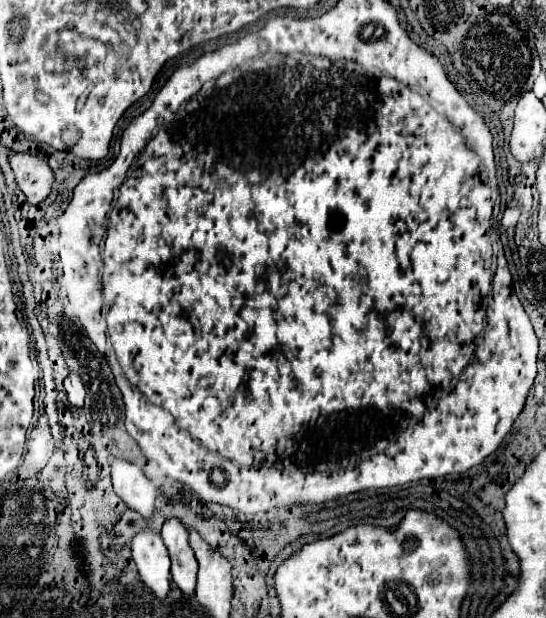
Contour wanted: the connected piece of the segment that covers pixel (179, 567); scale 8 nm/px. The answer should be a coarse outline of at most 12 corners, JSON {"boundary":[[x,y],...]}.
{"boundary":[[180,519],[160,533],[172,559],[172,581],[182,593],[196,587],[198,561]]}

